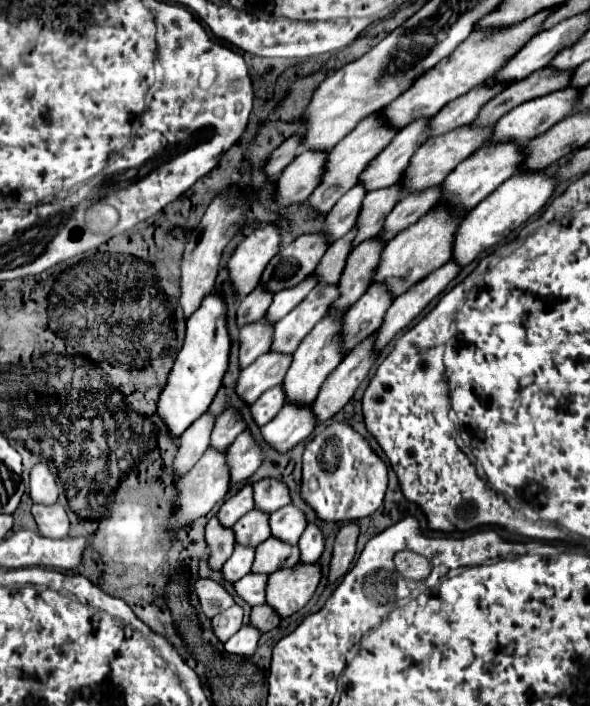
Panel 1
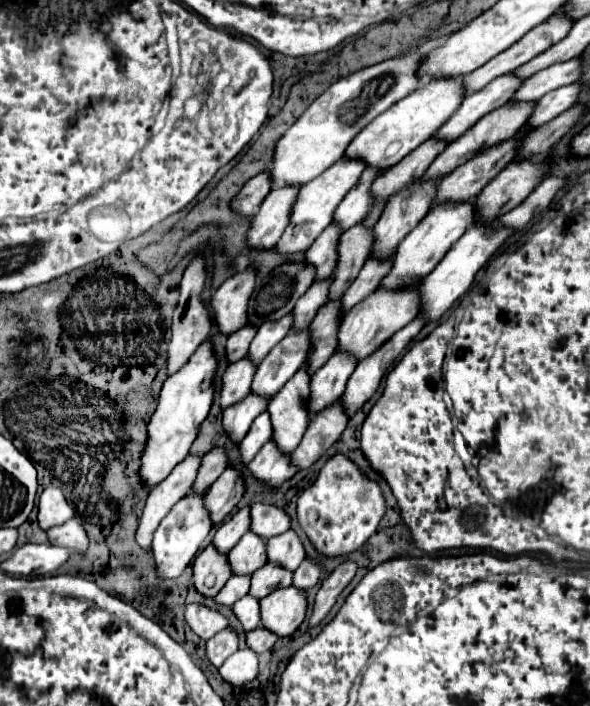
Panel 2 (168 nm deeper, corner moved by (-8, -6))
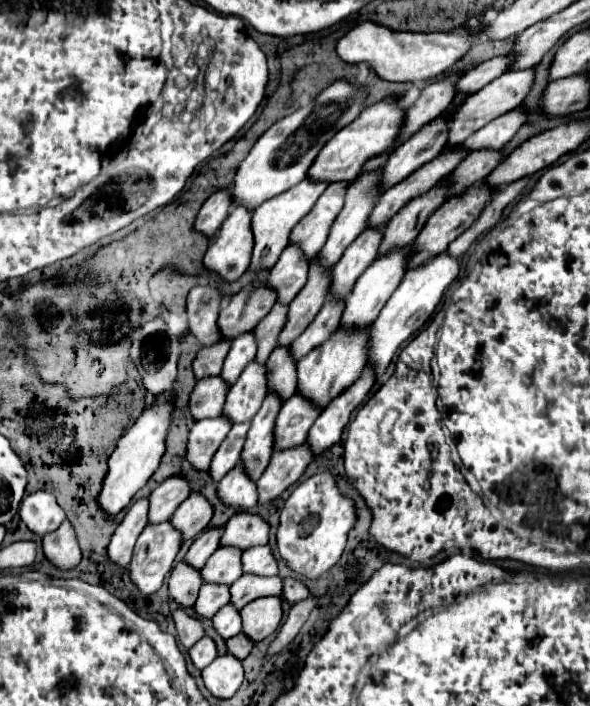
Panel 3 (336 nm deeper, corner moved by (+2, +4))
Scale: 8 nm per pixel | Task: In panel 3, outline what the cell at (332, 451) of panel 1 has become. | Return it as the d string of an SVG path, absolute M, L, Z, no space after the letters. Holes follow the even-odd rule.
M321 471L293 489L281 511L281 523L277 533L277 547L281 557L293 571L307 579L317 579L329 571L341 557L347 535L357 523L355 501L339 491L337 479L331 471Z

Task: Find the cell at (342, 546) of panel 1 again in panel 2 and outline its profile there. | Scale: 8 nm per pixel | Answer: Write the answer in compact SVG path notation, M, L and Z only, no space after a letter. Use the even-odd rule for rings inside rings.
M345 561L341 563L341 567L337 567L321 585L321 589L317 591L315 597L315 605L313 605L313 613L309 617L309 629L319 625L323 621L323 617L331 611L331 607L335 605L339 593L349 585L349 581L355 577L357 565L353 561Z

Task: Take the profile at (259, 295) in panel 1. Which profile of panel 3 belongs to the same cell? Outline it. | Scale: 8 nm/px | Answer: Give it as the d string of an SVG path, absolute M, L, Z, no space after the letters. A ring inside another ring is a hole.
M221 337L217 343L209 345L209 347L201 347L195 361L193 361L193 371L197 379L209 377L209 375L219 375L221 373L221 365L225 361L225 355L231 349L231 341Z

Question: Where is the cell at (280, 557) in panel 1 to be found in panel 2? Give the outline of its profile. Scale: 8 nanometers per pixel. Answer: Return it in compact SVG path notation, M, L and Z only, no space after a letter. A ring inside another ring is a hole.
M265 563L259 571L255 571L251 575L249 595L257 597L257 599L263 599L265 595L275 591L277 587L289 587L291 579L293 579L291 571L287 571L279 565L273 565L273 563Z

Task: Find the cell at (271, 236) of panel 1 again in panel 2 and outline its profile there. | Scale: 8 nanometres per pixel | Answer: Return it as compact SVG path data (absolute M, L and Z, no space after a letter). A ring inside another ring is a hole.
M245 269L243 273L227 279L211 297L211 309L217 317L219 333L231 335L247 325L247 303L255 287L255 271Z

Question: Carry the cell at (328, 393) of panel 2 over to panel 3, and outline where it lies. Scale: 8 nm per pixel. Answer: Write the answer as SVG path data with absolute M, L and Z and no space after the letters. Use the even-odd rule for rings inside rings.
M295 393L289 401L285 401L277 417L275 449L287 449L305 441L309 427L319 417L319 413L319 405L313 405L313 401L309 401L301 393Z

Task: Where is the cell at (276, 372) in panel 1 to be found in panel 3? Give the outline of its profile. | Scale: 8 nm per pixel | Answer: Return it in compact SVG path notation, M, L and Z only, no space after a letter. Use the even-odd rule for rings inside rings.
M225 415L197 421L189 431L187 445L187 459L191 461L191 465L195 465L197 469L209 469L215 451L225 441L231 427L233 423Z

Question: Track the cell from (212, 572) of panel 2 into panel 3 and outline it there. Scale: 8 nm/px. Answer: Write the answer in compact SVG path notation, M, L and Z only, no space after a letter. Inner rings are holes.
M177 563L169 579L169 595L181 603L181 607L191 607L203 585L201 573L189 563Z

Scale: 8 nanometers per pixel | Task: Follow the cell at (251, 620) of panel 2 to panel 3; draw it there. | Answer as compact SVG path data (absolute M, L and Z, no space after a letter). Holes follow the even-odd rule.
M227 603L213 615L213 627L223 639L229 639L237 633L241 633L241 615L239 609L233 603Z

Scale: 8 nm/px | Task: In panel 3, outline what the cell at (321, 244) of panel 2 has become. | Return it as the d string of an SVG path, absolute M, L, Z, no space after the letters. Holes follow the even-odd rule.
M289 245L281 253L275 267L271 269L267 285L271 285L277 291L279 303L289 303L303 289L307 273L309 273L309 259L305 257L299 245Z

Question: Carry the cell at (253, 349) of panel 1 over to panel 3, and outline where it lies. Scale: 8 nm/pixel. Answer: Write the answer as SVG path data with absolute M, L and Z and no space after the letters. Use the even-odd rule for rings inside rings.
M211 375L197 381L189 399L193 419L199 421L199 419L221 415L229 387L231 385L221 375Z

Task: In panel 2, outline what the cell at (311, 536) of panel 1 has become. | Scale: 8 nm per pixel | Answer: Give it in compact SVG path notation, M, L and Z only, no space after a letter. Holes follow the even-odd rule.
M305 559L299 565L299 571L293 573L293 585L299 591L305 591L307 593L307 591L311 591L319 583L319 575L321 575L321 569L315 565L315 561Z

